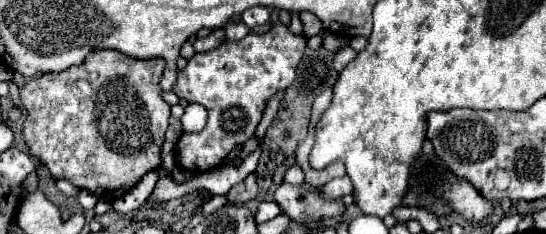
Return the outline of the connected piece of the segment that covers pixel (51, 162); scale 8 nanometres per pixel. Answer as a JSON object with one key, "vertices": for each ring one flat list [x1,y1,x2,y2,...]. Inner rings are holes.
{"vertices":[[100,49,88,53,80,65,30,79,20,87,20,99,28,111,22,135,30,155,46,165,56,179,66,179,78,189,88,189,108,203,116,201,130,191,142,175,160,167,160,149,170,119,170,105,160,95,162,71,164,61,160,57,134,59,114,49]]}

